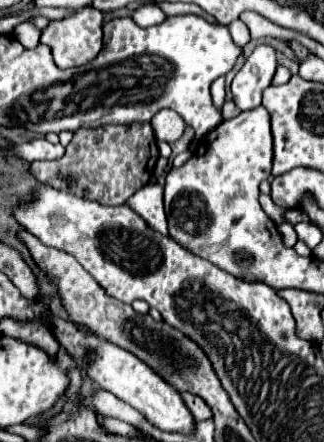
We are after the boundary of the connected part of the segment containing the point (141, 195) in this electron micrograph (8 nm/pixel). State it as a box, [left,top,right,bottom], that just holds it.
[125,182,167,234]

